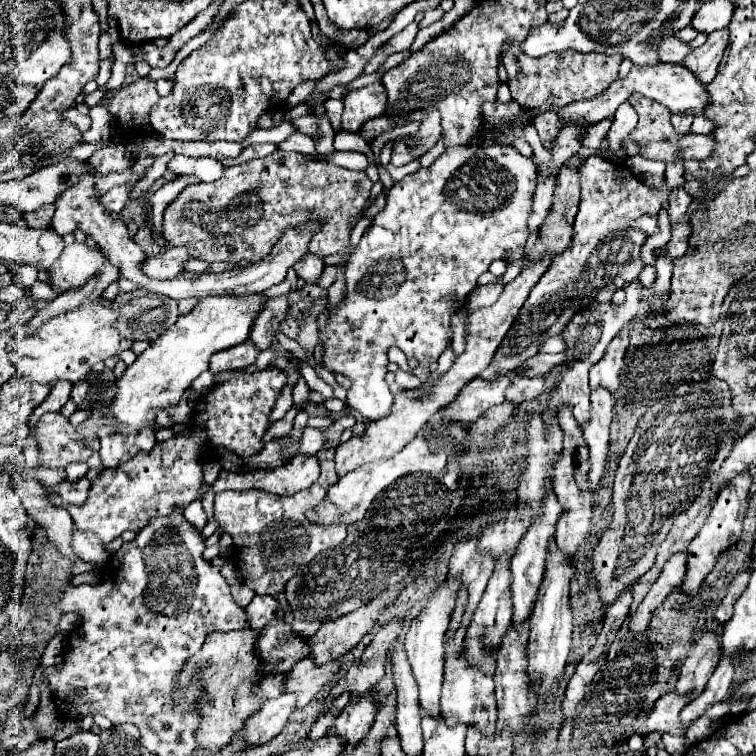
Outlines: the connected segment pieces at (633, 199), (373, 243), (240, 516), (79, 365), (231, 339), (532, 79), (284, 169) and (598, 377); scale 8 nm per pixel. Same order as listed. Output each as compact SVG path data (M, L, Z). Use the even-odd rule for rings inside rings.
M598 155L588 157L580 167L580 183L582 199L574 221L572 243L552 259L550 269L530 291L508 335L492 357L490 367L496 371L512 371L526 359L534 357L546 339L562 333L572 315L580 311L584 299L608 303L612 295L622 289L624 283L636 279L640 269L644 267L640 259L640 247L646 237L638 231L630 231L626 219L640 217L642 213L650 213L656 217L664 201L668 201L672 189L666 183L660 189L648 187L626 167L614 165ZM586 255L592 257L588 259Z
M456 145L456 147L448 147L430 167L426 169L418 169L412 175L406 175L402 181L398 181L390 193L386 195L386 207L384 211L380 211L374 219L374 223L364 231L360 243L356 245L356 251L352 253L352 257L346 263L346 297L340 303L340 307L336 311L332 311L326 329L320 333L320 341L324 343L324 367L334 371L334 373L342 373L352 381L352 387L348 389L348 397L346 403L348 407L360 411L366 419L370 421L378 421L384 415L388 415L388 411L392 409L394 403L394 395L389 390L388 383L385 381L385 375L388 372L388 357L386 351L390 347L400 347L408 357L414 357L422 367L428 367L432 361L436 361L440 357L440 353L446 349L446 345L452 339L452 331L450 331L450 317L452 313L456 313L462 305L452 305L452 303L464 303L464 299L468 297L468 293L472 289L476 289L476 279L488 271L490 263L496 259L508 261L520 247L524 247L530 231L528 231L528 215L532 213L532 201L534 201L534 191L536 191L536 165L530 157L524 157L520 151L516 151L514 147L506 147L506 145L490 145L490 147L482 147L482 145Z
M334 447L318 451L322 473L312 487L298 491L296 495L274 495L260 489L244 489L244 491L216 493L216 499L214 499L218 531L228 533L234 539L236 569L238 569L238 575L242 577L242 583L254 589L258 595L276 597L286 613L286 621L292 625L292 629L298 635L304 635L304 637L306 635L312 637L322 625L322 621L296 619L284 597L284 585L288 583L290 577L298 573L302 565L310 563L320 551L326 551L346 539L344 525L324 527L306 519L306 511L316 507L316 503L322 503L330 485L336 483L338 479L336 467L334 467L334 451L336 451Z
M82 305L52 319L34 335L14 337L8 351L16 353L16 369L30 381L54 385L54 381L66 379L78 383L88 377L94 363L106 361L108 357L120 353L120 331L116 329L118 321L120 315L116 315L110 307Z
M252 293L244 297L220 295L200 299L188 315L178 317L178 321L154 343L150 343L150 347L124 371L122 379L116 381L116 399L108 407L94 409L90 419L76 427L76 433L82 437L84 447L94 453L100 449L98 429L106 425L106 421L140 431L150 411L170 411L170 407L178 405L184 389L190 387L190 383L210 367L210 359L214 353L240 345L248 339L250 329L258 313L264 309L266 301L268 297L264 297L262 293Z
M520 45L510 47L510 51L504 55L512 99L534 113L558 111L576 99L592 99L600 95L608 83L618 77L620 63L620 55L580 55L576 51L552 53L532 59L520 51Z
M276 149L272 155L264 159L252 159L242 165L234 165L224 169L224 175L212 183L196 183L182 189L182 193L166 207L164 231L162 235L170 243L170 247L188 247L192 257L204 261L248 261L256 263L264 259L272 251L272 247L280 241L280 235L306 219L320 219L321 232L315 234L308 245L308 253L319 257L328 257L350 243L350 223L362 211L370 197L372 181L364 171L350 171L344 167L336 167L332 163L316 163L308 155L302 153L286 153Z
M622 329L616 339L610 341L604 357L590 369L590 387L606 387L610 391L618 391L620 387L620 371L624 365L624 353L628 349L628 333Z

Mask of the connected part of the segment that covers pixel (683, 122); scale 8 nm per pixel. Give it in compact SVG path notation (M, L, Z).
M680 114L680 115L672 115L671 116L671 123L674 129L678 131L678 133L684 133L684 135L688 135L690 133L690 125L694 117L690 114Z

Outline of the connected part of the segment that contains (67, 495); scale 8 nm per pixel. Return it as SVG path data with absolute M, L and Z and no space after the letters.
M83 477L76 483L65 480L58 483L58 495L60 495L66 503L80 505L80 503L86 501L86 495L88 495L90 487L91 484L86 477Z

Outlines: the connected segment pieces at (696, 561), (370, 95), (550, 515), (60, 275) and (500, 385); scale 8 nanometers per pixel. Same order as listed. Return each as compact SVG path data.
M744 471L744 475L736 475L736 479L732 479L732 483L728 483L718 493L708 519L704 521L698 537L688 547L688 571L686 571L686 577L684 577L684 589L686 589L686 593L694 595L700 589L702 579L712 571L716 557L726 547L734 545L740 539L740 533L742 533L740 519L744 521L744 515L748 511L748 501L750 501L748 499L748 489L750 489L750 485L752 485L752 475L748 471Z
M374 83L356 91L350 91L344 97L344 113L342 113L342 127L346 131L360 131L360 127L384 115L388 105L386 87L382 83Z
M548 489L546 501L544 501L544 515L540 521L536 521L528 533L522 537L512 561L510 561L510 571L512 571L512 585L510 585L510 599L512 599L512 627L520 629L526 621L528 615L532 613L540 583L544 581L544 571L546 571L546 559L548 559L548 545L556 535L556 521L560 515L560 505L556 501L556 495L552 489Z
M70 243L56 265L50 267L50 287L58 293L80 289L104 261L106 259L98 249L90 249L86 243Z
M500 375L496 379L476 377L470 381L458 397L444 409L446 419L456 419L462 423L476 421L492 405L498 405L506 399L506 389L512 385L512 375Z

